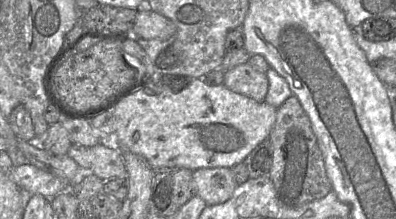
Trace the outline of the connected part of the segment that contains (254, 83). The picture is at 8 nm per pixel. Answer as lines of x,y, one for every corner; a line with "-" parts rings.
244,63
225,72
224,85
231,91
245,95
257,102
264,102
269,82
266,73

